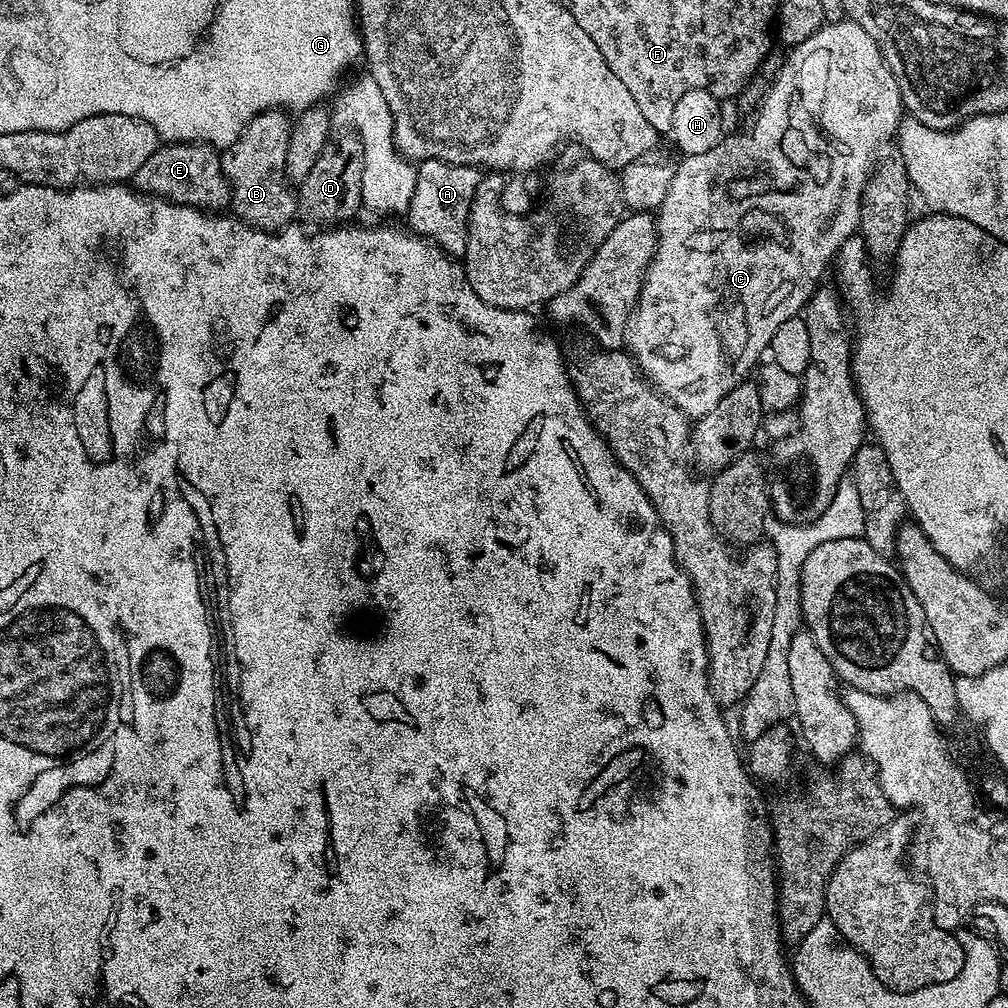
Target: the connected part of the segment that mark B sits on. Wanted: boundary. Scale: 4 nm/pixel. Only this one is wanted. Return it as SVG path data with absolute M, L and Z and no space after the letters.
M284 110L260 112L244 128L244 133L219 153L220 169L224 171L224 177L231 188L231 215L249 224L251 228L259 228L261 232L278 232L282 228L289 227L295 221L292 219L297 219L298 216L297 193L285 183L286 177L283 171L280 171L286 160L286 146L292 137L293 121L288 120L288 116L289 113Z

